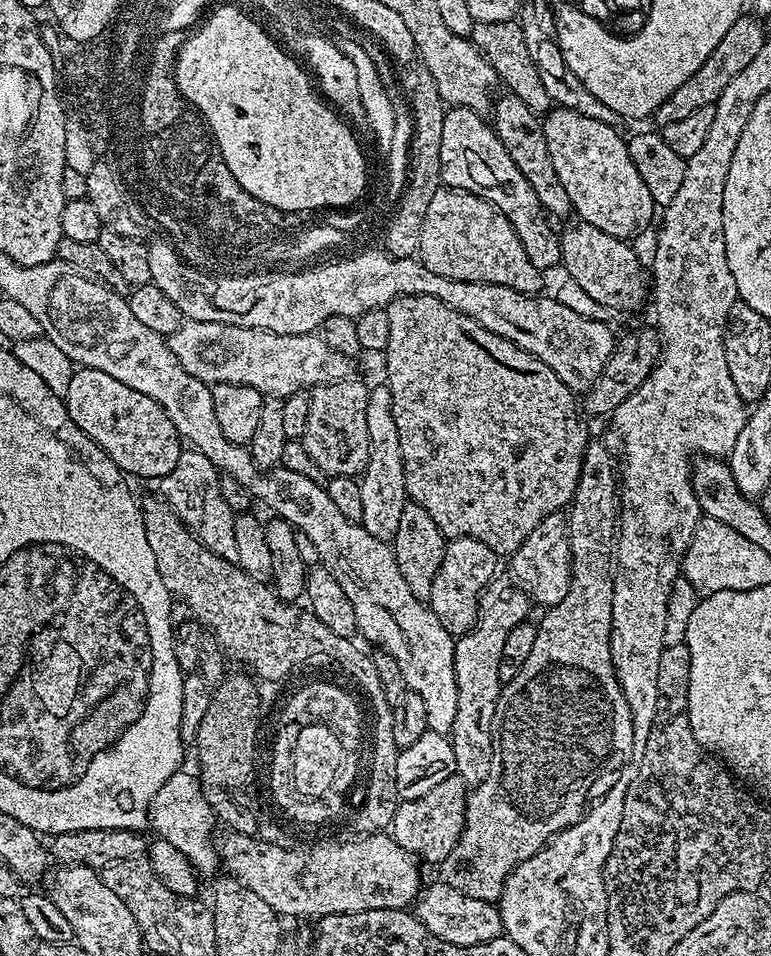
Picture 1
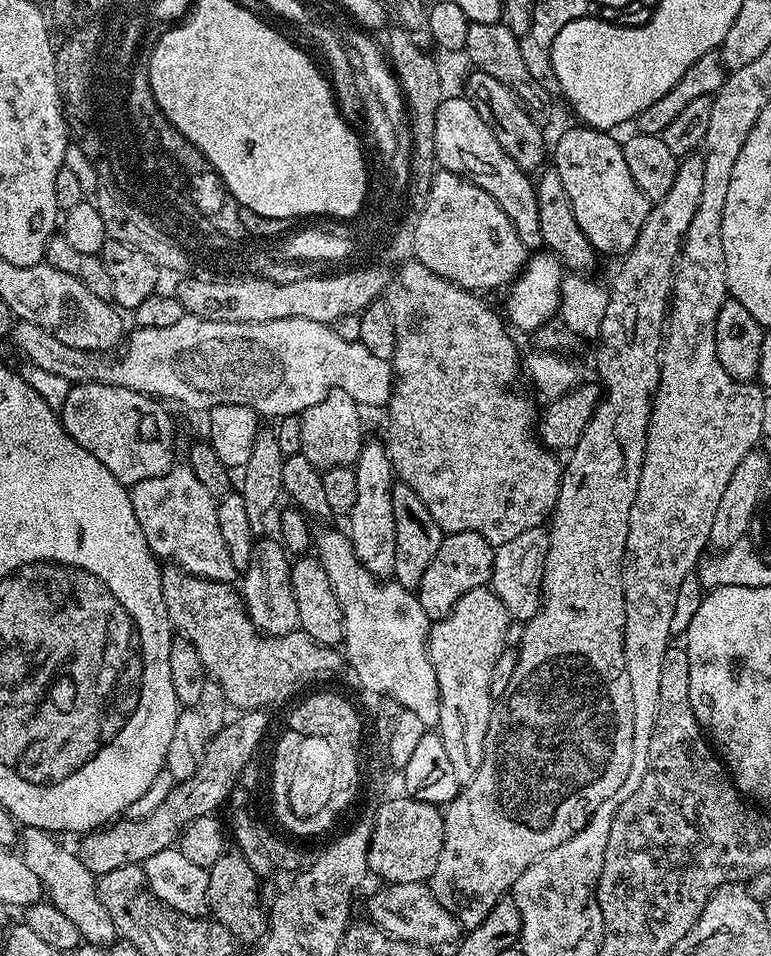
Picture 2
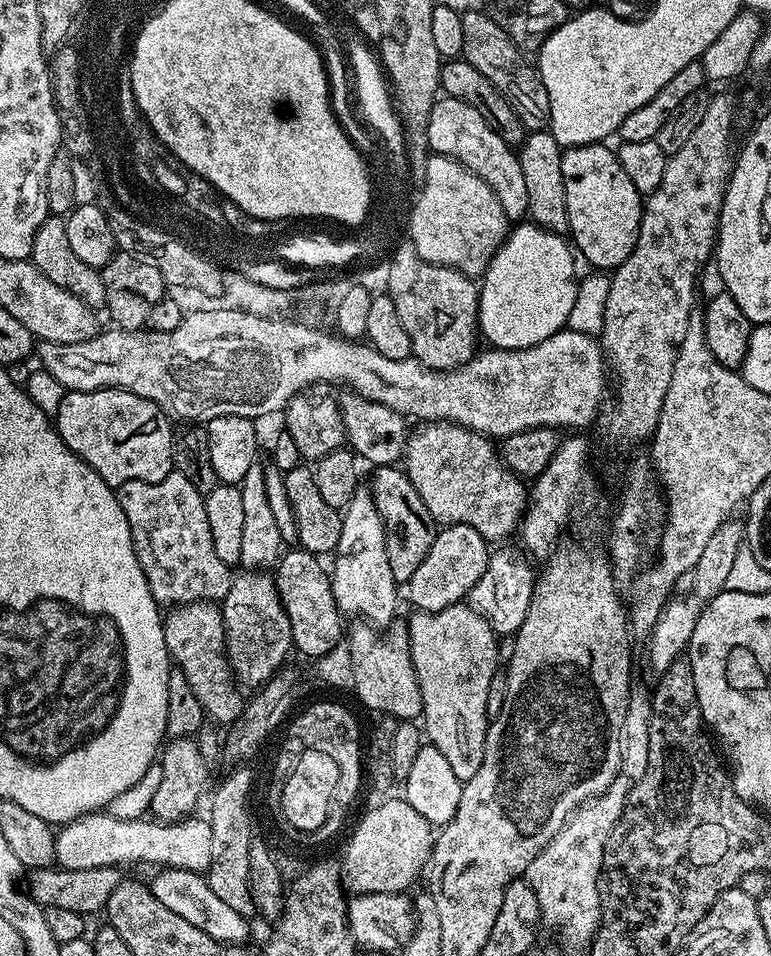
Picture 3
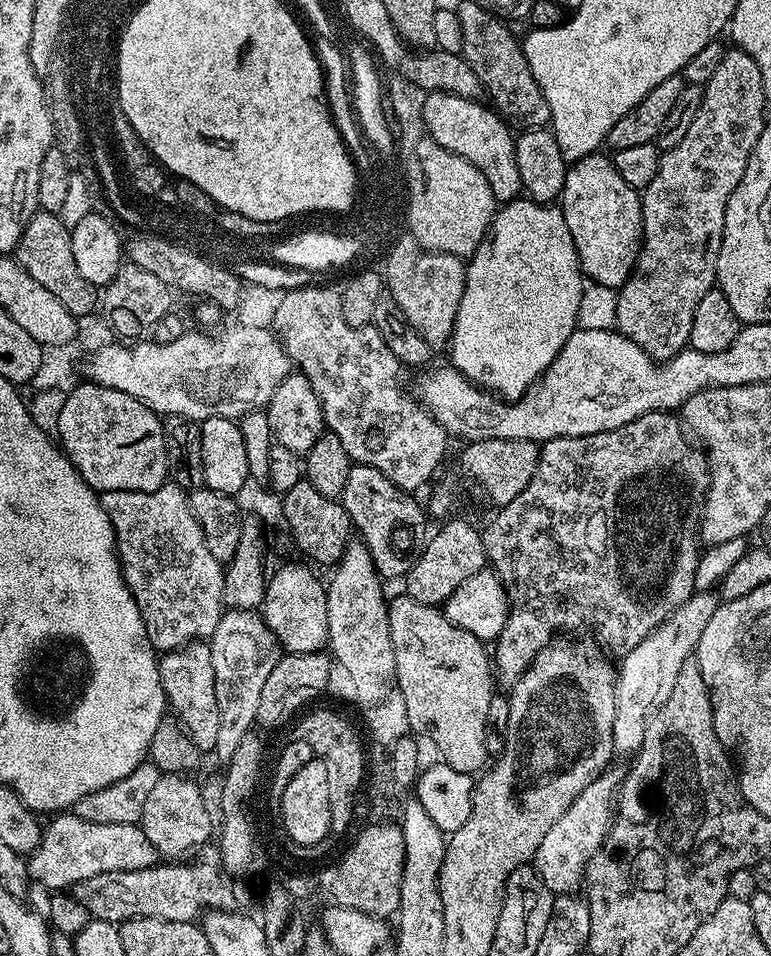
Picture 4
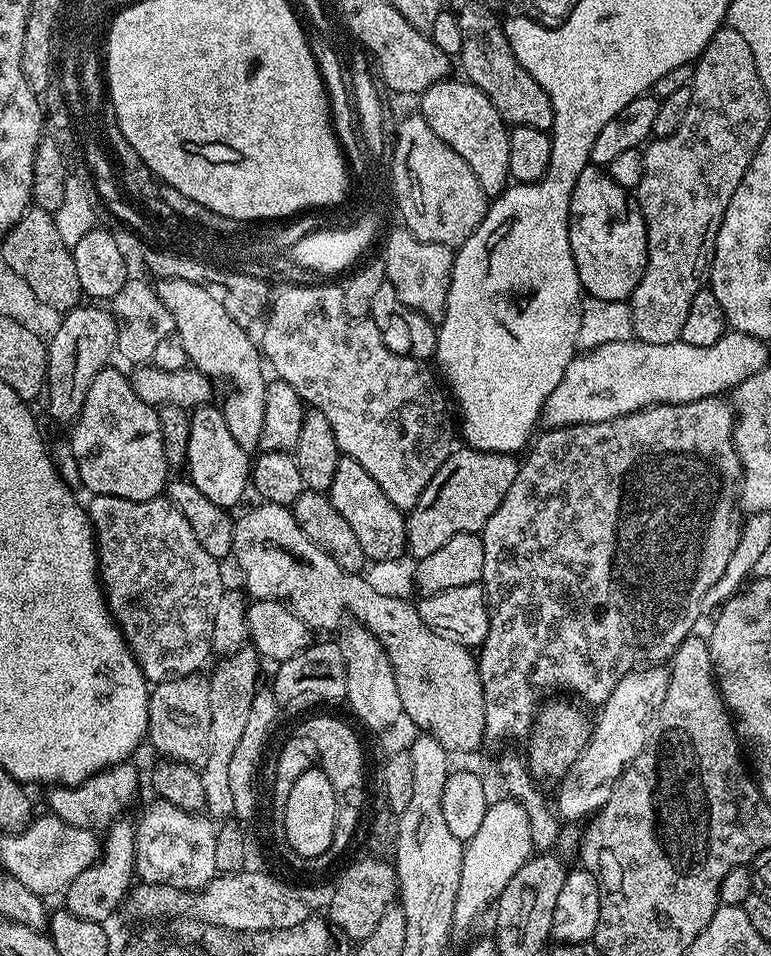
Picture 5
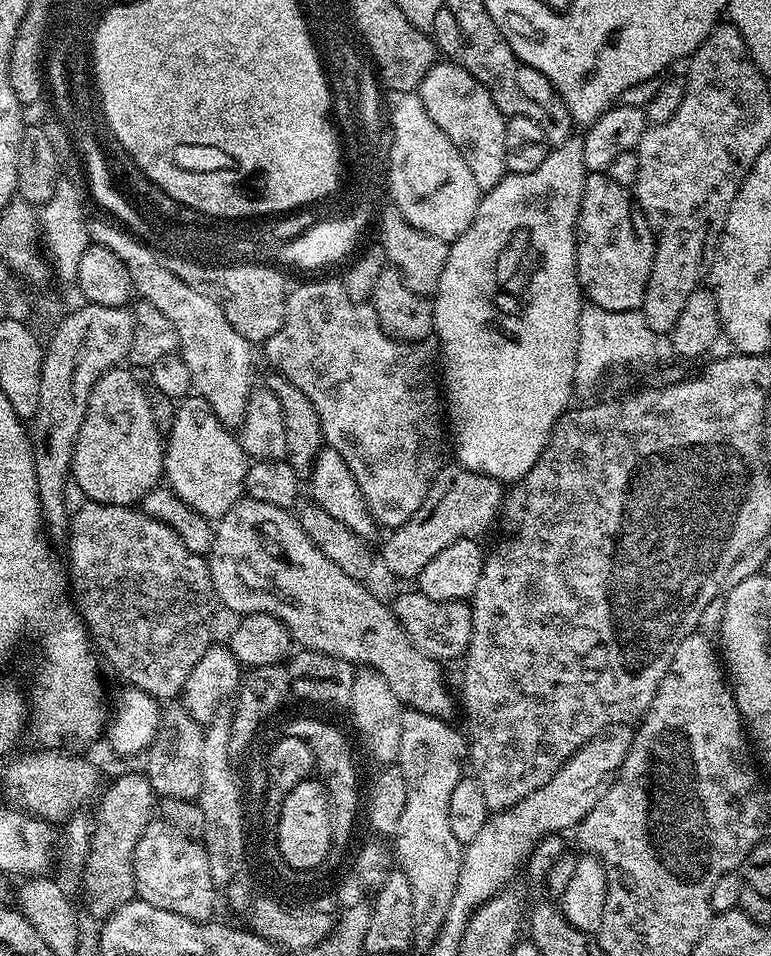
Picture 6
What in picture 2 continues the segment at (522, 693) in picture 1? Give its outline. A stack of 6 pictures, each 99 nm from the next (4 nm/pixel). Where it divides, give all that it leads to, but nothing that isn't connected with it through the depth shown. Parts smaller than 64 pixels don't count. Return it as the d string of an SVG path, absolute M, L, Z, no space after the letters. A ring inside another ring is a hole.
M693 154L680 160L678 174L674 174L674 186L670 186L666 198L655 201L648 211L646 222L642 222L642 230L638 234L638 242L623 257L616 277L610 283L608 301L606 302L606 315L602 317L602 330L598 337L596 348L596 368L600 371L599 379L602 381L602 395L600 404L592 411L590 422L586 430L578 438L575 448L571 449L566 463L562 468L560 493L558 502L554 506L550 517L550 531L548 532L548 557L544 563L544 583L542 585L542 607L533 620L523 625L524 633L518 643L517 665L514 676L510 680L506 692L493 703L490 714L490 726L486 730L484 743L484 757L482 766L478 766L478 774L469 784L463 785L456 796L443 809L444 814L444 841L442 854L438 854L438 866L434 866L434 874L430 887L434 898L446 906L460 921L461 929L471 930L477 928L494 910L500 897L511 893L514 882L518 882L521 874L530 867L542 854L554 850L554 846L562 846L574 835L588 825L588 818L598 804L619 785L620 781L630 774L632 761L632 743L634 742L634 702L630 698L630 674L626 674L626 654L624 653L624 627L626 626L626 602L624 601L624 547L630 526L630 506L634 502L634 494L638 494L638 482L642 478L644 465L644 451L648 437L648 423L652 413L652 398L656 395L656 387L660 381L660 348L664 344L664 330L668 322L668 309L672 299L672 277L676 270L676 260L680 257L680 245L684 239L684 232L690 226L690 218L694 218L694 210L698 206L698 198L702 198L702 170L704 157Z

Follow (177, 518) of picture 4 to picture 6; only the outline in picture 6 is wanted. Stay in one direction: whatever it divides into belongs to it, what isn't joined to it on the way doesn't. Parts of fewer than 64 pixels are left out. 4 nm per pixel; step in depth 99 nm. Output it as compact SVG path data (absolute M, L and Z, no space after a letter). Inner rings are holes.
M88 500L79 510L71 513L66 537L67 544L66 564L70 569L70 596L75 603L76 611L80 613L81 620L84 621L95 651L103 659L104 656L108 659L109 666L124 679L125 685L150 694L157 702L168 702L164 700L170 699L171 696L179 697L184 691L186 678L190 678L190 670L198 666L198 658L202 658L202 654L206 654L206 650L214 642L214 636L212 636L214 593L207 559L203 556L195 556L186 546L186 542L178 538L174 529L166 526L166 522L158 522L158 518L150 518L139 507L127 504L99 504L93 500Z

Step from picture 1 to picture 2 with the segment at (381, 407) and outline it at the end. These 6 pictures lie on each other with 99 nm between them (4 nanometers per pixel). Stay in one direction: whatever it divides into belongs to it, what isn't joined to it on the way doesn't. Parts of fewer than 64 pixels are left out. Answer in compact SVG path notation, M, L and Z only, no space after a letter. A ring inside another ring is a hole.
M369 439L360 448L355 462L356 477L358 478L358 494L354 506L346 517L346 531L354 546L354 554L378 578L392 576L394 570L394 502L392 501L392 486L394 473L392 460L388 457L387 447L376 440Z

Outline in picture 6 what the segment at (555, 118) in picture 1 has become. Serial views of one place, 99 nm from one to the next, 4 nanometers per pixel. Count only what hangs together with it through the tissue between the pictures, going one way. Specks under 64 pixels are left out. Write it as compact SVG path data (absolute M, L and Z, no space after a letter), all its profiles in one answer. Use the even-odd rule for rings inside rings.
M591 173L584 183L580 213L576 219L576 273L583 295L591 303L602 306L602 310L637 311L644 302L644 291L650 282L655 253L656 237L648 228L646 218L634 214L633 193L618 186L618 182L614 182L605 173Z

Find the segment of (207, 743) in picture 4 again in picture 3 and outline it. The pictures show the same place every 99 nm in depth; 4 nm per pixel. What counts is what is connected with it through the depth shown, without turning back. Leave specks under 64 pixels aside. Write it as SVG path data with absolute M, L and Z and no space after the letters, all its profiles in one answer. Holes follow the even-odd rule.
M195 600L192 604L173 607L169 612L172 613L167 613L164 621L164 637L171 663L186 676L190 689L201 703L205 717L217 725L232 725L244 711L246 700L245 697L239 696L241 693L228 664L221 605L206 600Z

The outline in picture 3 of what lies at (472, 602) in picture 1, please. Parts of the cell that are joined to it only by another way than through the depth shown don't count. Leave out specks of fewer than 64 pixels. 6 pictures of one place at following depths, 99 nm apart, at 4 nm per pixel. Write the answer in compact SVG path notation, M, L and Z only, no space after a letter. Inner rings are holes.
M445 524L437 531L434 546L430 546L426 558L422 558L418 570L409 578L406 585L408 600L417 612L437 612L461 603L474 590L474 582L486 574L490 544L465 524Z

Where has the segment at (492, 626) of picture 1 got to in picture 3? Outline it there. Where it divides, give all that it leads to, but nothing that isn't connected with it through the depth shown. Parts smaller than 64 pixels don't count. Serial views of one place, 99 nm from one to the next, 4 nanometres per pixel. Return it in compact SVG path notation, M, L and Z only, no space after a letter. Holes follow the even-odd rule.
M464 602L450 606L446 610L438 610L437 612L413 611L411 615L412 617L406 620L408 649L414 666L414 674L418 678L418 690L422 694L422 706L424 707L422 732L426 737L427 743L434 745L438 750L442 750L442 754L446 757L446 762L450 762L450 767L454 769L454 774L458 774L458 778L463 782L474 778L474 774L478 774L478 766L482 766L482 754L486 750L486 734L490 723L486 710L486 694L489 693L490 680L498 671L498 665L496 665L496 643L498 643L498 637L492 631L492 627L486 622L486 618L482 618L471 606Z

